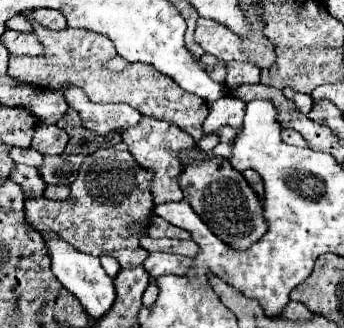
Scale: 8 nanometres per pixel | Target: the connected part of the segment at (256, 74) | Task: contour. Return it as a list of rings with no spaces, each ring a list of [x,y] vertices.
[[[244,61],[228,63],[228,75],[226,75],[224,85],[230,93],[234,93],[244,83],[258,83],[258,81],[260,81],[260,69],[256,65],[244,63]]]

